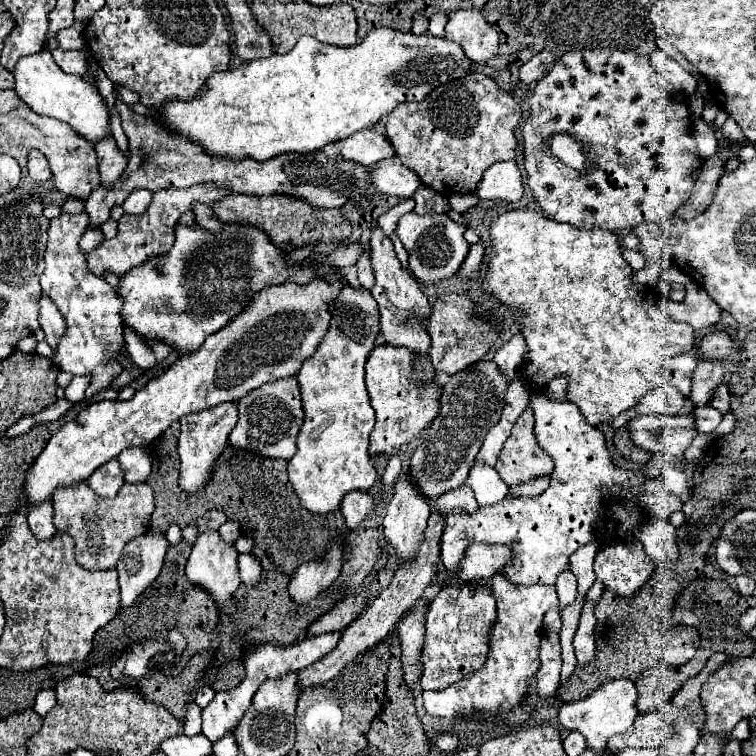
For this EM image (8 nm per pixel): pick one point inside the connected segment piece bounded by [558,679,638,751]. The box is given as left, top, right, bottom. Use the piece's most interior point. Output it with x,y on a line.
611,709

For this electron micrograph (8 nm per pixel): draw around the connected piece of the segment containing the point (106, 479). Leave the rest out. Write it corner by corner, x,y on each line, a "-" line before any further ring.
112,459
104,463
104,467
98,467
90,477
88,485
100,495
100,497
114,497
120,487
124,485
124,471
120,469
118,459

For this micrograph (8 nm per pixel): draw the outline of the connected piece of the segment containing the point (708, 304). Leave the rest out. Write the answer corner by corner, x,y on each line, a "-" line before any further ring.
666,265
660,273
660,279
670,281
670,283
682,283
686,289
686,297
682,303
668,301
666,315
674,321
684,321
692,325
694,329
706,329
712,325
718,325
722,309
718,303
714,303
708,293
702,291
702,287
696,287
688,275
684,275
680,269
674,265

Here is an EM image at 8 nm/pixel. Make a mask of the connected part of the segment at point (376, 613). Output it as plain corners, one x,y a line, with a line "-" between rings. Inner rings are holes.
431,512
430,519
428,519
428,527
424,529
424,540
420,545
418,553
416,553
416,559
404,563
402,565
402,571
396,571
394,581
390,583
390,587
386,591
382,591
382,595
372,601
372,605
364,611
364,615
360,619
356,619
352,623
352,627
348,627
342,633
342,639
340,639
340,645
336,647
336,651
332,651
330,655
326,655
326,659
322,659
322,661
318,661
318,663
314,663
314,665
310,665
310,667
306,667
306,669
300,671
300,681
298,681
300,689
314,687
314,685
324,683
326,679
332,679
358,653
362,653
370,645
380,643
384,637
388,637
388,631
394,631
396,621
402,617
404,611
408,611
424,595
424,589
432,583
432,577
436,575
436,565
440,562
440,540
442,531
444,531
446,526
444,520
444,517
438,512

